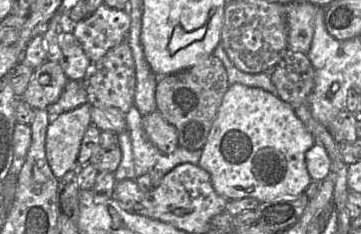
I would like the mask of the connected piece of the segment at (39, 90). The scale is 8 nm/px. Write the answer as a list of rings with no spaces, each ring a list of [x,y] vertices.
[[[46,60],[34,70],[26,91],[19,98],[33,109],[47,109],[58,101],[68,81],[59,62]]]

